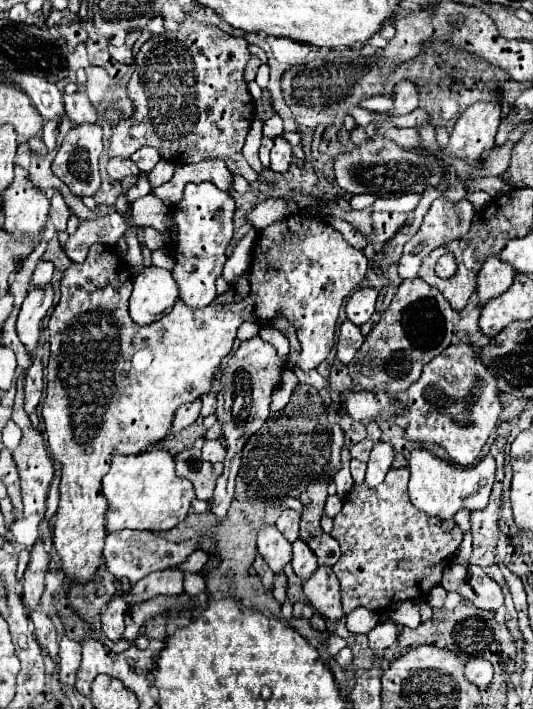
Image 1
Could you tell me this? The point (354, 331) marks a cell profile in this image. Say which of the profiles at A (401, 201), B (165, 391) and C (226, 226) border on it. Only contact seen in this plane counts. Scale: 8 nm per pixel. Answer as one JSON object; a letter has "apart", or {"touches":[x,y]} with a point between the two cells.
{"A":"apart","B":{"touches":[335,337]},"C":"apart"}

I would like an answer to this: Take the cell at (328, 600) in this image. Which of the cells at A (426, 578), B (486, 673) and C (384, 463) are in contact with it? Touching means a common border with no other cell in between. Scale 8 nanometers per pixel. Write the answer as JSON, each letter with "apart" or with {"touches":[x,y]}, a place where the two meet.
{"A":{"touches":[339,588]},"B":"apart","C":"apart"}

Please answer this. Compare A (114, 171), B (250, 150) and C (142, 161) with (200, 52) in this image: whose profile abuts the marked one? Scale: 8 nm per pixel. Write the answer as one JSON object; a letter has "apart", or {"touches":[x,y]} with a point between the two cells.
{"A":{"touches":[120,157]},"B":{"touches":[242,152]},"C":{"touches":[150,146]}}

